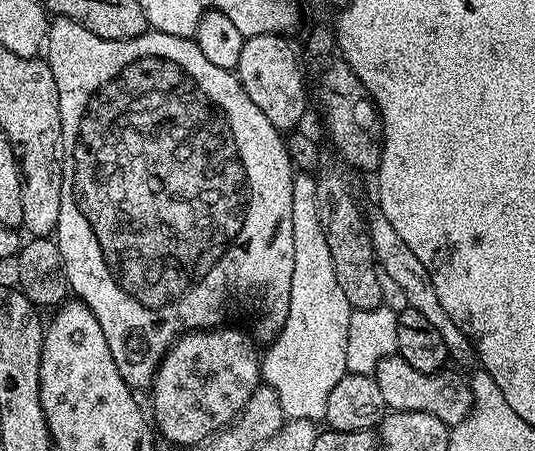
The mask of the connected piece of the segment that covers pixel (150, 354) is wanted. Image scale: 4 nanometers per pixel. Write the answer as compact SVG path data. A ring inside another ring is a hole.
M59 16L51 19L48 24L46 33L46 43L44 45L44 59L50 65L52 70L52 78L56 78L56 90L60 94L60 122L62 123L62 173L64 174L64 182L62 183L62 193L60 194L60 222L58 223L58 231L56 239L60 246L60 254L62 261L66 267L66 283L69 291L73 293L77 299L84 301L88 306L88 310L92 310L92 314L96 314L96 322L100 322L100 330L104 330L104 338L108 342L108 350L112 350L112 358L116 362L116 370L120 370L120 378L124 378L124 382L131 390L149 389L154 382L154 375L158 369L158 364L166 354L166 349L178 339L179 336L195 330L205 330L223 323L222 320L228 314L228 309L234 302L234 286L232 286L232 278L236 278L236 274L250 286L252 292L266 292L268 300L290 300L290 289L292 288L292 276L290 275L290 262L292 259L292 245L290 243L290 185L296 175L295 165L290 158L290 149L287 141L284 139L283 133L279 132L276 126L272 126L272 122L268 122L268 118L264 114L264 110L259 110L252 103L252 98L248 98L248 94L244 94L244 86L238 81L237 75L228 70L220 70L220 66L216 66L212 62L208 62L208 58L204 58L204 54L200 54L198 45L193 39L184 37L173 37L172 34L164 34L147 30L144 34L146 40L141 40L139 36L131 40L105 40L96 34L92 34L84 26L80 26L76 22L72 22L67 16ZM218 256L218 308L178 308L180 304L174 306L162 306L168 304L172 298L178 298L178 294L184 290L184 286L188 284L188 280L192 280L194 276L202 274ZM150 280L164 280L162 284L154 284L154 288L150 288Z

